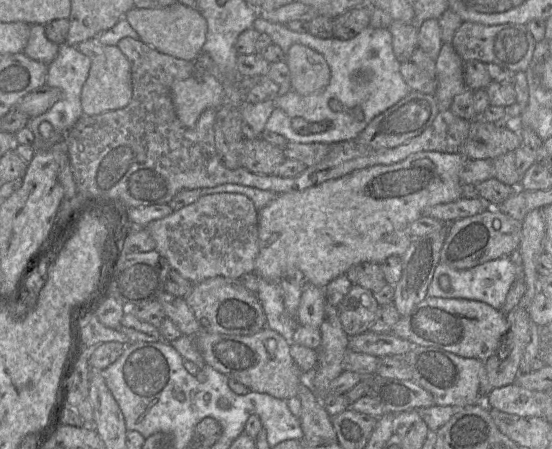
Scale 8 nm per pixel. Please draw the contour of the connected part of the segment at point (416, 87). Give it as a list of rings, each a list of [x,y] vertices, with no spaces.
[[[416,48],[410,59],[400,65],[400,73],[412,91],[434,95],[437,87],[435,60]]]

